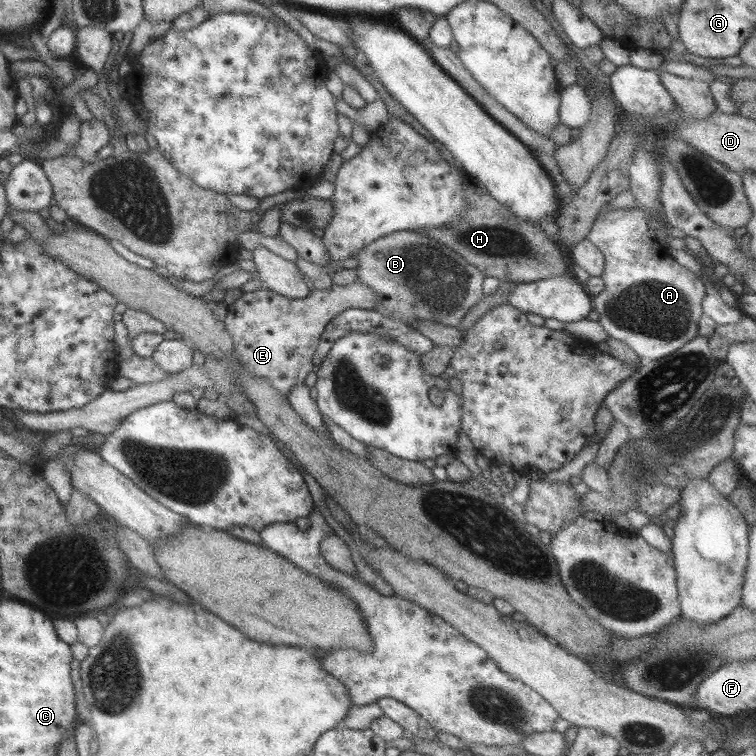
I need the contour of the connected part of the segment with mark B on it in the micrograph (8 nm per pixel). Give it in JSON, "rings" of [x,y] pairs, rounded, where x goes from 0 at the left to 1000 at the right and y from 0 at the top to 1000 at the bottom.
{"rings":[[[526,304],[499,315],[466,336],[466,341],[472,345],[472,353],[468,356],[472,360],[471,372],[488,378],[499,389],[493,409],[507,405],[504,414],[541,433],[545,433],[544,423],[567,423],[586,431],[604,433],[623,405],[628,405],[640,392],[638,373],[642,365],[638,360],[622,352],[599,331],[546,306]]]}

